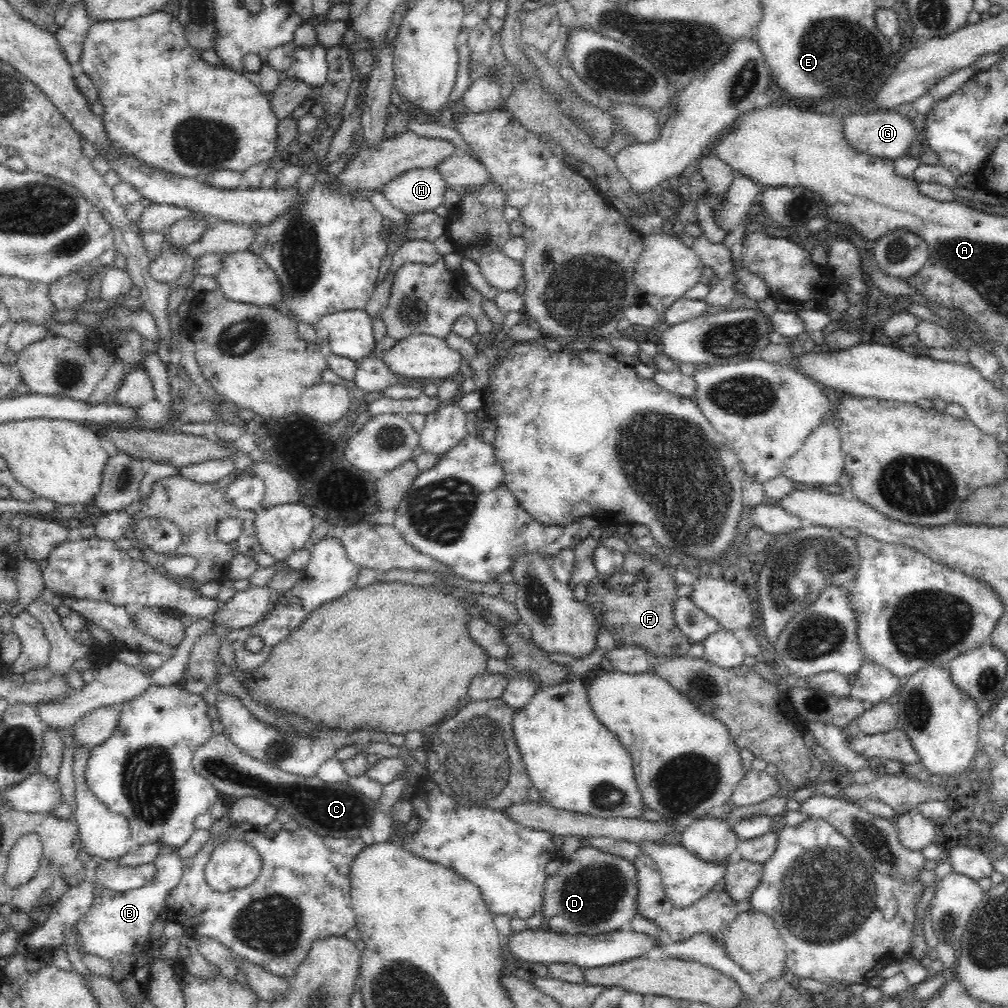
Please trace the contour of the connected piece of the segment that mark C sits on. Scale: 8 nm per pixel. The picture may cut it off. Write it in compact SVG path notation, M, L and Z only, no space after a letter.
M213 734L210 740L194 751L192 768L224 796L261 798L274 805L276 810L285 810L290 820L296 821L299 827L306 827L325 839L360 836L362 828L371 826L375 813L374 801L354 790L349 782L328 783L318 775L306 777L268 766L244 754L223 734Z

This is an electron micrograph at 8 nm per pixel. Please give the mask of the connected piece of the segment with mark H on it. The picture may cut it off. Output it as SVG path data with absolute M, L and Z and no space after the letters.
M430 167L403 172L380 191L394 208L411 217L433 211L442 202L447 187L442 175Z

